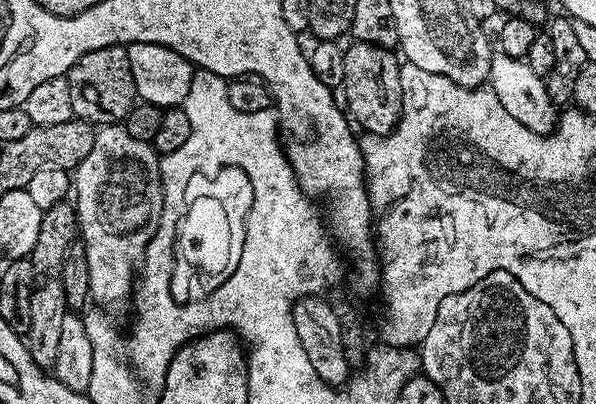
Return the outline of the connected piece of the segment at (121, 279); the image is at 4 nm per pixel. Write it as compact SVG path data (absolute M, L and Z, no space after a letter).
M123 124L97 128L90 155L74 170L74 197L75 193L76 224L89 264L91 300L100 305L120 305L133 296L138 266L162 219L160 157L149 142L134 139Z

